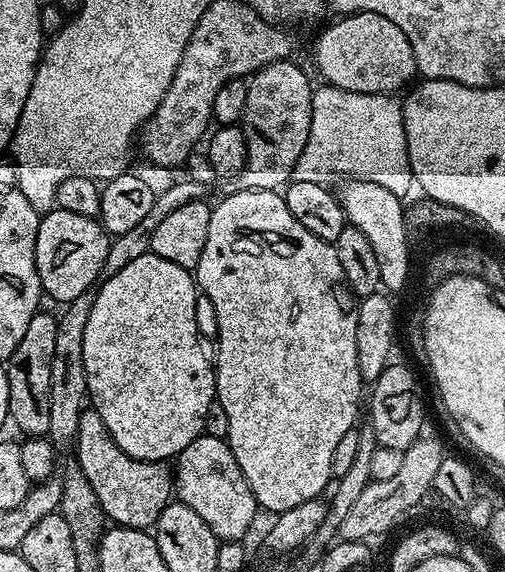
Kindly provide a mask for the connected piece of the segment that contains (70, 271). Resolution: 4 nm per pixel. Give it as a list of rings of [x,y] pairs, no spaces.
[[[59,207],[44,213],[35,238],[35,270],[39,270],[42,293],[66,306],[79,294],[94,287],[105,272],[110,243],[111,237],[101,227],[100,219],[71,214],[71,210]]]

